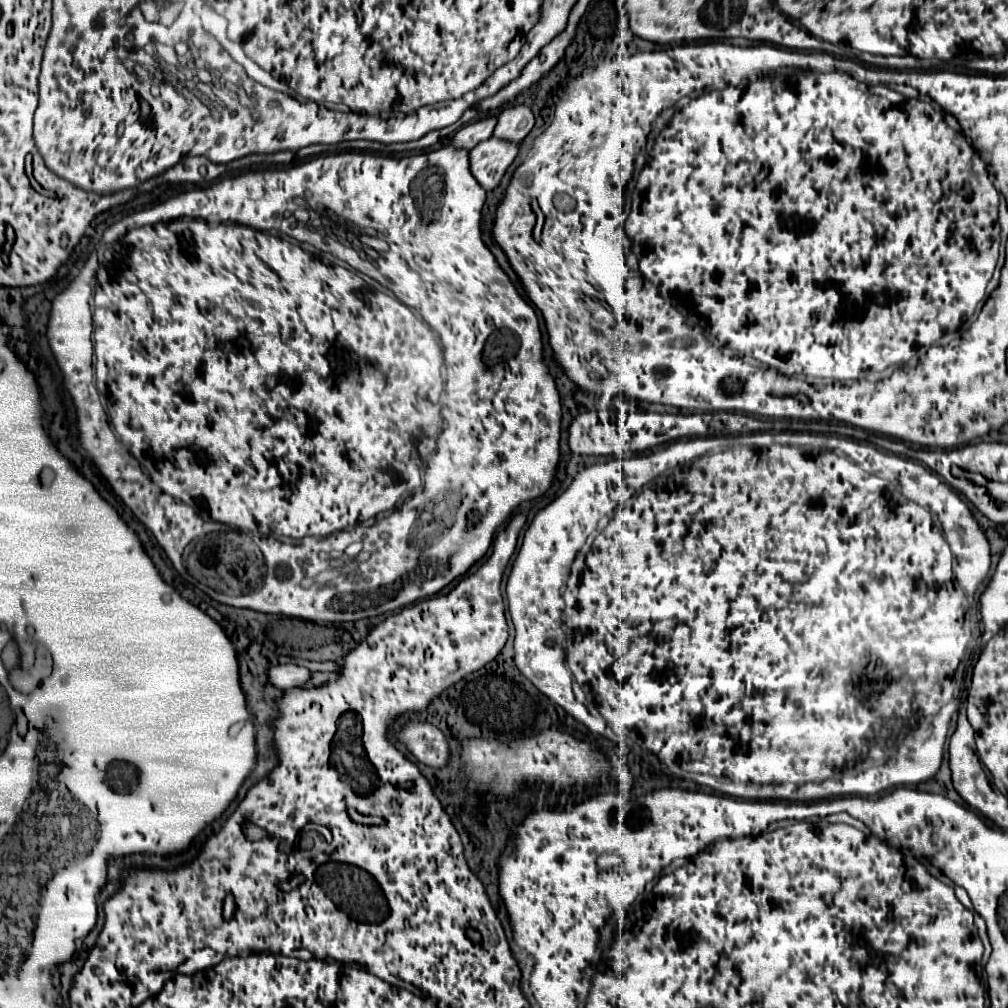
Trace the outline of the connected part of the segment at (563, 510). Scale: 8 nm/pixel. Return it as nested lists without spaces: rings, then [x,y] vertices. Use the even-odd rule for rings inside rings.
[[[787,431],[787,432],[777,432],[777,433],[774,433],[774,432],[771,432],[771,434],[770,434],[770,433],[769,433],[769,432],[755,432],[755,433],[747,433],[747,434],[736,434],[736,435],[731,435],[731,436],[709,436],[709,437],[706,437],[706,438],[704,438],[704,437],[697,437],[697,438],[683,438],[683,439],[679,439],[679,440],[676,440],[676,441],[673,441],[673,442],[671,442],[671,443],[669,443],[669,444],[667,444],[667,446],[665,446],[665,448],[661,448],[661,450],[655,450],[655,452],[652,452],[652,453],[651,453],[651,454],[649,454],[649,455],[643,455],[643,456],[634,456],[634,457],[631,457],[631,458],[619,458],[619,459],[609,459],[609,460],[608,460],[608,461],[606,461],[606,462],[605,462],[605,464],[595,464],[595,466],[589,466],[589,468],[585,468],[585,470],[583,470],[583,472],[579,472],[579,474],[577,474],[577,478],[575,478],[575,480],[573,480],[573,482],[571,482],[571,486],[569,486],[569,488],[567,488],[567,490],[565,490],[565,492],[563,492],[563,494],[561,494],[561,496],[559,496],[559,498],[557,498],[557,500],[553,500],[553,502],[551,502],[551,504],[549,504],[549,506],[545,506],[545,508],[543,508],[543,510],[539,510],[539,512],[537,512],[537,514],[535,514],[535,518],[533,518],[533,522],[531,522],[531,524],[529,524],[529,528],[527,528],[527,532],[525,532],[525,536],[523,536],[523,544],[521,544],[521,548],[519,548],[519,554],[517,554],[517,558],[515,558],[515,562],[513,562],[513,568],[511,568],[511,576],[509,576],[509,580],[507,580],[507,598],[509,598],[509,612],[511,612],[511,618],[513,618],[513,626],[515,626],[515,666],[517,666],[517,668],[519,668],[519,670],[521,670],[521,672],[523,672],[523,674],[525,674],[525,676],[527,676],[527,678],[529,678],[529,680],[531,680],[531,682],[533,682],[533,684],[535,684],[535,686],[537,686],[537,688],[539,688],[539,690],[541,690],[541,692],[543,692],[543,694],[545,694],[545,696],[549,696],[549,698],[551,698],[551,700],[553,700],[553,702],[557,702],[557,704],[559,704],[559,706],[561,706],[561,708],[565,708],[565,712],[569,712],[569,714],[571,714],[571,716],[573,716],[573,718],[575,718],[575,720],[579,720],[579,722],[583,722],[583,724],[585,724],[585,726],[587,726],[587,728],[589,728],[589,730],[591,730],[591,732],[593,732],[593,733],[597,733],[597,734],[600,734],[600,735],[602,735],[602,736],[605,736],[605,737],[607,737],[607,738],[609,738],[609,736],[608,736],[608,730],[609,730],[609,728],[608,728],[608,726],[607,726],[607,724],[609,724],[609,726],[611,726],[611,728],[613,728],[613,730],[615,730],[615,734],[619,734],[619,738],[623,738],[623,740],[625,740],[625,738],[631,738],[631,740],[627,740],[627,742],[631,742],[631,748],[635,748],[635,750],[629,750],[629,760],[631,760],[631,770],[633,770],[633,772],[635,772],[635,776],[637,776],[637,786],[635,786],[635,792],[637,792],[637,794],[645,794],[645,792],[649,792],[649,790],[653,790],[653,780],[657,780],[657,778],[659,778],[659,776],[675,776],[675,778],[683,778],[683,780],[697,780],[697,782],[701,782],[701,784],[705,784],[705,786],[709,786],[709,788],[713,788],[713,790],[717,790],[717,792],[721,792],[721,794],[727,794],[727,796],[735,796],[735,798],[745,798],[745,800],[793,800],[793,802],[811,802],[811,800],[825,800],[825,798],[835,798],[835,797],[839,797],[839,796],[847,796],[847,794],[857,794],[857,796],[873,796],[873,794],[877,794],[877,792],[881,792],[881,790],[889,790],[889,788],[899,788],[899,786],[910,786],[910,787],[913,787],[913,786],[916,786],[916,785],[918,785],[918,784],[921,784],[921,782],[927,782],[927,780],[931,780],[931,778],[933,778],[933,776],[935,776],[935,774],[937,774],[937,770],[939,770],[939,766],[941,766],[941,762],[943,762],[943,754],[944,754],[944,749],[945,749],[945,746],[946,746],[946,741],[947,741],[947,730],[949,730],[949,720],[951,720],[951,718],[952,718],[952,716],[953,716],[953,714],[955,714],[955,713],[956,713],[956,712],[957,712],[957,711],[958,711],[958,709],[959,709],[959,705],[960,705],[960,703],[953,703],[953,702],[954,702],[954,700],[955,700],[955,699],[954,699],[954,697],[955,697],[955,693],[953,693],[953,688],[955,688],[955,678],[957,678],[957,668],[959,668],[959,662],[961,662],[961,658],[963,658],[963,652],[965,652],[965,646],[967,646],[967,642],[969,642],[969,638],[971,638],[971,626],[969,626],[969,602],[967,602],[967,596],[968,596],[968,597],[969,597],[969,598],[970,598],[970,599],[971,599],[971,602],[974,602],[974,595],[975,595],[975,593],[976,593],[976,591],[977,591],[977,588],[978,588],[978,586],[979,586],[979,585],[980,585],[980,584],[981,584],[981,583],[982,583],[982,582],[983,582],[983,581],[984,581],[984,580],[985,580],[985,578],[986,578],[986,577],[987,577],[987,575],[988,575],[988,573],[989,573],[989,570],[990,570],[990,565],[991,565],[991,554],[990,554],[990,545],[989,545],[989,541],[988,541],[988,539],[987,539],[987,537],[986,537],[986,534],[985,534],[985,532],[984,532],[984,530],[983,530],[983,529],[982,529],[982,528],[981,528],[981,526],[979,526],[979,524],[977,524],[977,520],[975,520],[975,518],[974,518],[974,516],[973,516],[973,514],[971,514],[971,510],[970,510],[970,508],[969,508],[969,506],[968,506],[968,504],[967,504],[967,502],[966,502],[966,501],[964,501],[964,500],[961,500],[961,496],[960,496],[960,495],[959,495],[959,494],[958,494],[958,493],[956,493],[956,492],[953,492],[953,490],[952,490],[952,489],[951,489],[951,488],[950,488],[950,486],[947,486],[947,484],[946,484],[946,483],[945,483],[945,482],[944,482],[944,481],[943,481],[943,480],[941,480],[941,479],[940,479],[940,477],[939,477],[939,476],[938,476],[938,474],[937,474],[937,473],[935,473],[935,472],[934,472],[934,471],[933,471],[933,470],[929,470],[929,468],[928,468],[928,467],[927,467],[927,466],[921,466],[921,464],[917,464],[917,462],[913,462],[913,460],[909,460],[909,458],[901,458],[901,456],[897,456],[897,454],[891,454],[891,452],[881,452],[881,450],[879,450],[879,449],[877,449],[877,448],[876,448],[876,447],[875,447],[875,446],[873,446],[873,445],[872,445],[872,444],[871,444],[871,443],[868,443],[868,442],[867,442],[867,443],[865,443],[865,442],[855,442],[855,440],[849,440],[849,438],[843,438],[843,436],[835,436],[835,438],[827,438],[827,436],[825,436],[825,435],[824,435],[824,434],[821,434],[821,433],[813,433],[813,432],[811,432],[811,433],[810,433],[810,432],[809,432],[809,431],[803,431],[803,432],[802,432],[802,431],[795,431],[795,432],[793,432],[793,431]],[[611,514],[613,514],[613,516],[615,516],[615,518],[613,518],[613,520],[611,520],[611,524],[609,524],[609,528],[606,528],[606,526],[607,526],[607,525],[608,525],[608,522],[609,522],[609,520],[608,520],[608,519],[603,519],[603,520],[602,520],[602,521],[600,521],[600,520],[599,520],[599,522],[598,522],[598,526],[597,526],[597,518],[605,518],[605,516],[611,516]],[[595,528],[597,528],[597,530],[603,530],[603,532],[601,532],[601,534],[599,534],[599,536],[597,536],[597,538],[595,538],[595,542],[593,542],[593,548],[591,548],[591,550],[589,550],[589,554],[587,554],[587,556],[581,556],[581,554],[579,554],[579,556],[577,556],[577,552],[579,552],[579,550],[581,550],[581,546],[583,546],[583,544],[585,544],[585,540],[587,540],[587,536],[589,536],[589,534],[591,534],[591,532],[595,532]],[[561,612],[563,612],[563,622],[565,622],[565,624],[567,624],[567,626],[569,626],[569,632],[567,632],[567,650],[565,650],[565,648],[563,648],[563,636],[565,636],[565,626],[563,626],[563,622],[561,622]],[[569,670],[571,670],[571,672],[573,672],[573,676],[575,676],[575,680],[577,680],[577,682],[579,682],[579,684],[581,684],[581,686],[583,686],[583,688],[587,688],[587,690],[589,690],[589,692],[591,692],[591,696],[593,696],[593,702],[595,702],[595,704],[593,704],[593,703],[592,703],[592,702],[591,702],[591,701],[589,701],[589,700],[586,700],[586,701],[585,701],[585,702],[579,702],[579,700],[577,700],[577,698],[575,698],[575,694],[573,694],[573,686],[571,686],[571,672],[569,672]]]

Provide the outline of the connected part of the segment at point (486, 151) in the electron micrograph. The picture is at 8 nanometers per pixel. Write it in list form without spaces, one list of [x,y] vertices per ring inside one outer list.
[[[489,138],[475,146],[475,150],[469,152],[471,158],[471,172],[477,178],[477,182],[487,190],[495,190],[505,176],[507,168],[513,164],[515,156],[519,152],[519,146],[513,142],[505,142],[499,138]]]

